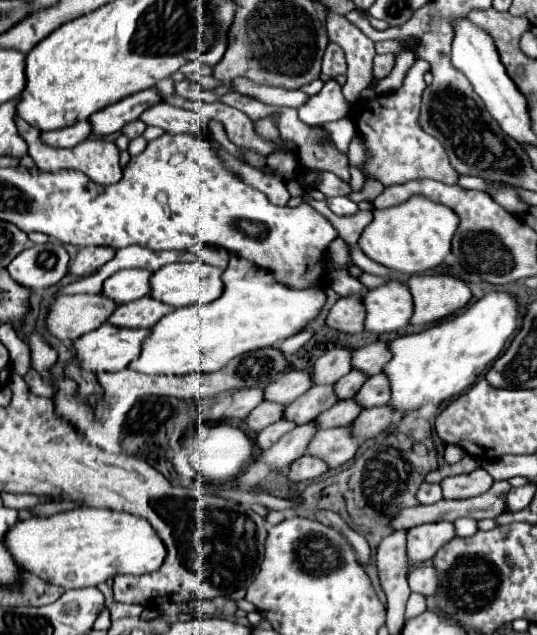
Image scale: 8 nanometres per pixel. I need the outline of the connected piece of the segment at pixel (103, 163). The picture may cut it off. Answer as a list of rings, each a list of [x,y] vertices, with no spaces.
[[[18,117],[16,125],[18,125],[20,135],[26,139],[28,155],[34,159],[38,169],[42,169],[42,171],[76,169],[76,171],[82,171],[84,175],[88,175],[94,183],[102,183],[102,185],[112,185],[112,183],[118,183],[118,179],[122,179],[122,167],[118,163],[118,153],[120,151],[118,151],[118,147],[112,141],[106,141],[106,139],[86,139],[84,143],[78,143],[74,149],[54,149],[54,147],[46,147],[46,143],[40,143],[42,131],[32,127],[24,119]]]

